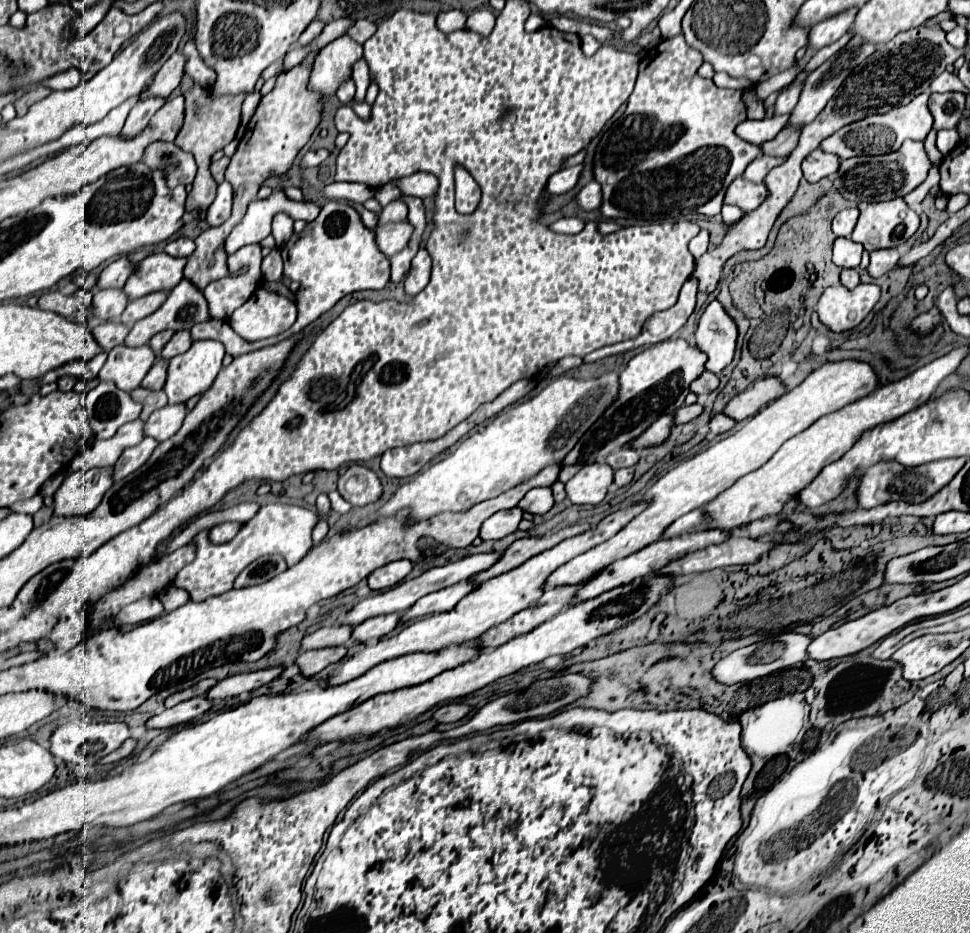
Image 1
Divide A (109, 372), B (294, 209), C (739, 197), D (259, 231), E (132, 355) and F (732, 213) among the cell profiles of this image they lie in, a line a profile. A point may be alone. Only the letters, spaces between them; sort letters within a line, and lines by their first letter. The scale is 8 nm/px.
A E
B D
C
F

